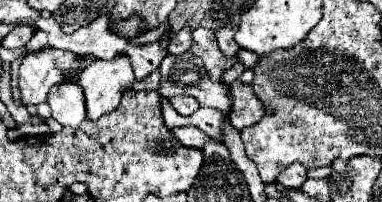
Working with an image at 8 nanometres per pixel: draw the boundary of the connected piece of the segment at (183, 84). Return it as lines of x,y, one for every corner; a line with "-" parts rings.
183,53
179,57
167,55
161,63
161,97
191,95
201,107
213,107
227,113
233,105
229,87
221,81
211,79
205,73
205,65
199,57

